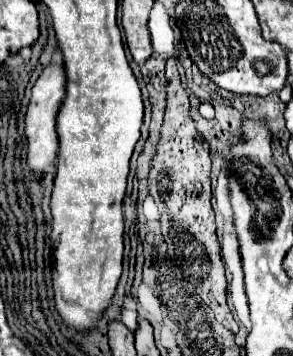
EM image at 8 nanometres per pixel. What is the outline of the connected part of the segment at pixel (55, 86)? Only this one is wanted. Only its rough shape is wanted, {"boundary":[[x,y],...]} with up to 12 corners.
{"boundary":[[62,63],[38,77],[26,113],[28,163],[56,159],[56,115],[66,95]]}

